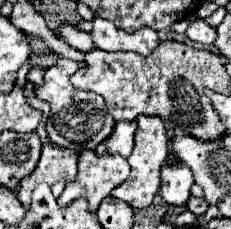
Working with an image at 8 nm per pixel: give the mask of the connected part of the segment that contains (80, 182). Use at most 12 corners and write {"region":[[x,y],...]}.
{"region":[[80,154],[80,170],[66,184],[62,206],[86,198],[96,212],[102,198],[130,174],[120,154]]}

